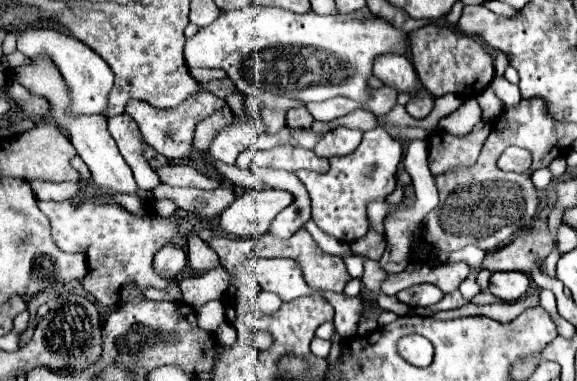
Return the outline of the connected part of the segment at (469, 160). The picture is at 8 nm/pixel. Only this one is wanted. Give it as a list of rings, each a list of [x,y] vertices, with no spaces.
[[[480,122],[468,136],[452,136],[448,132],[434,132],[430,136],[430,170],[442,174],[456,166],[470,166],[476,162],[484,140],[490,134],[490,124]]]

